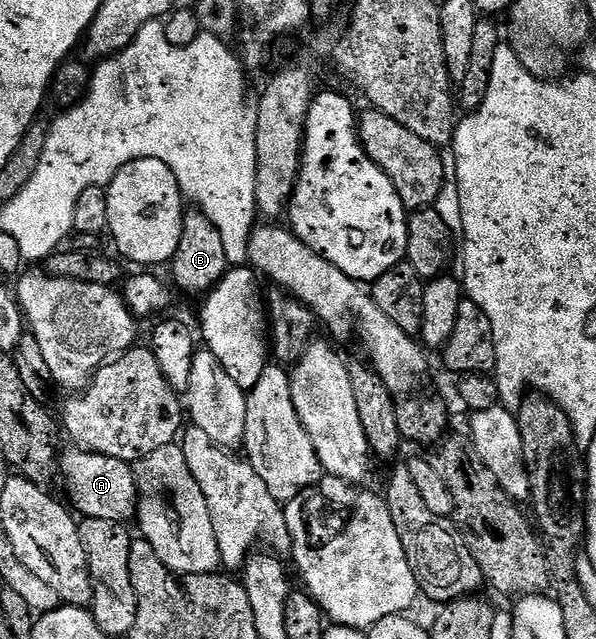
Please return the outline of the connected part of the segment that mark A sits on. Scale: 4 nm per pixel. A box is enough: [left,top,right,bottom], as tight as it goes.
[61,448,139,522]

